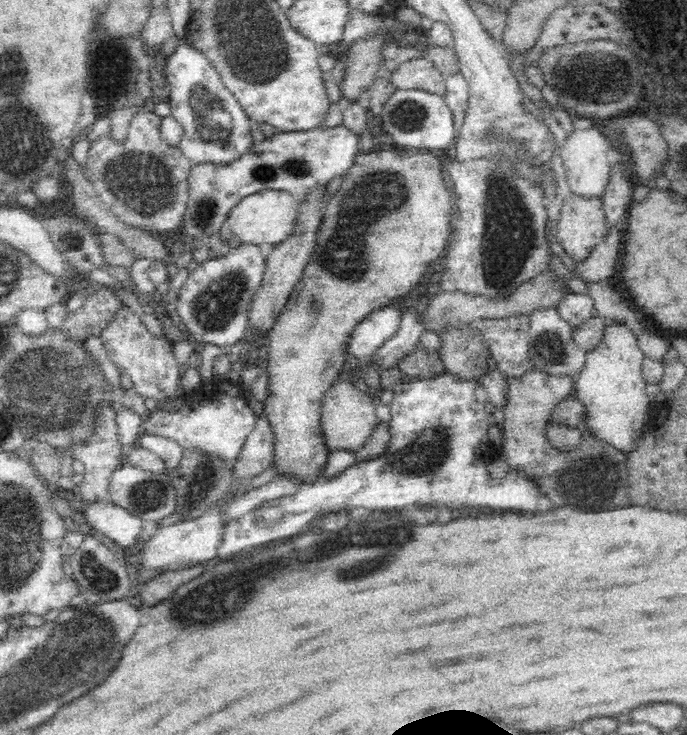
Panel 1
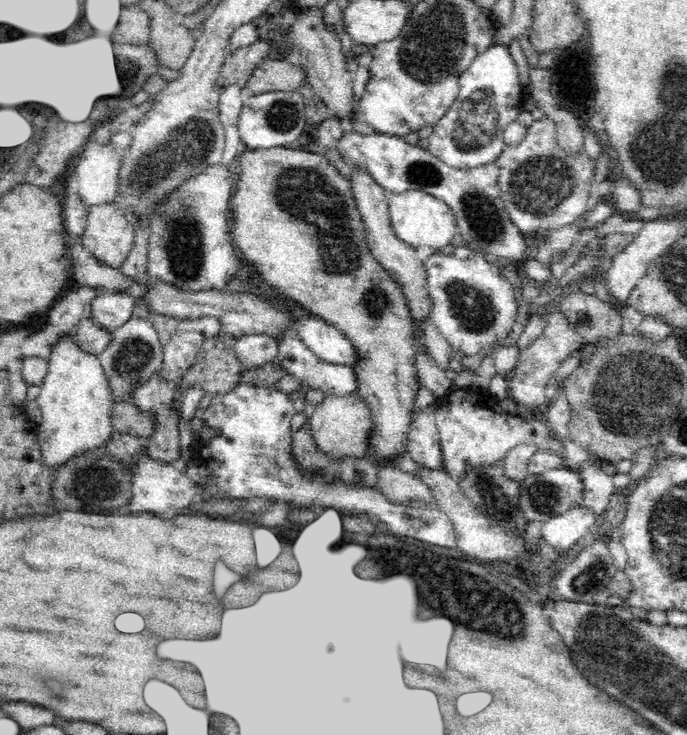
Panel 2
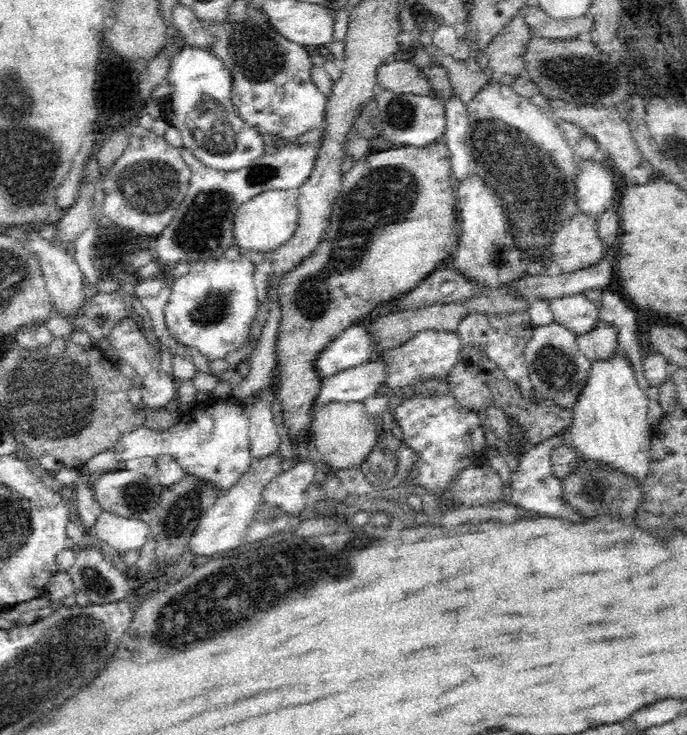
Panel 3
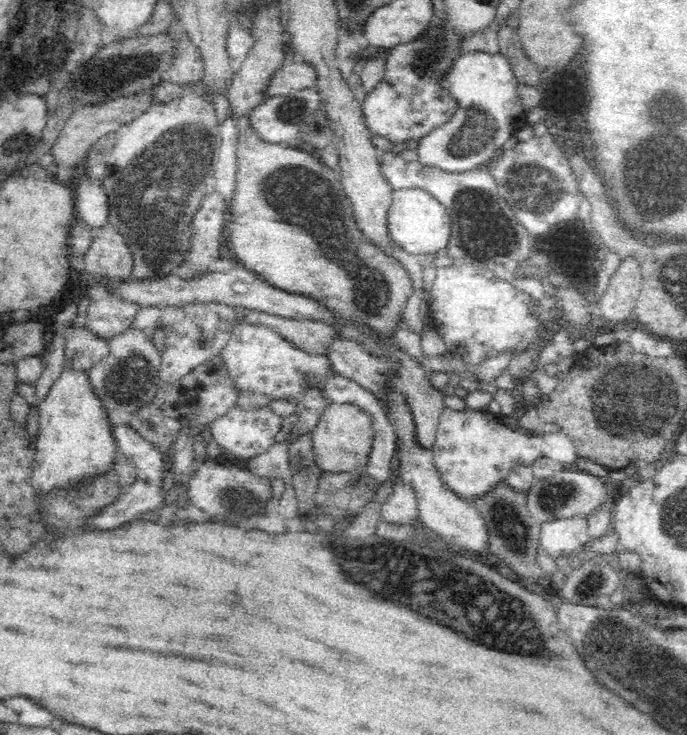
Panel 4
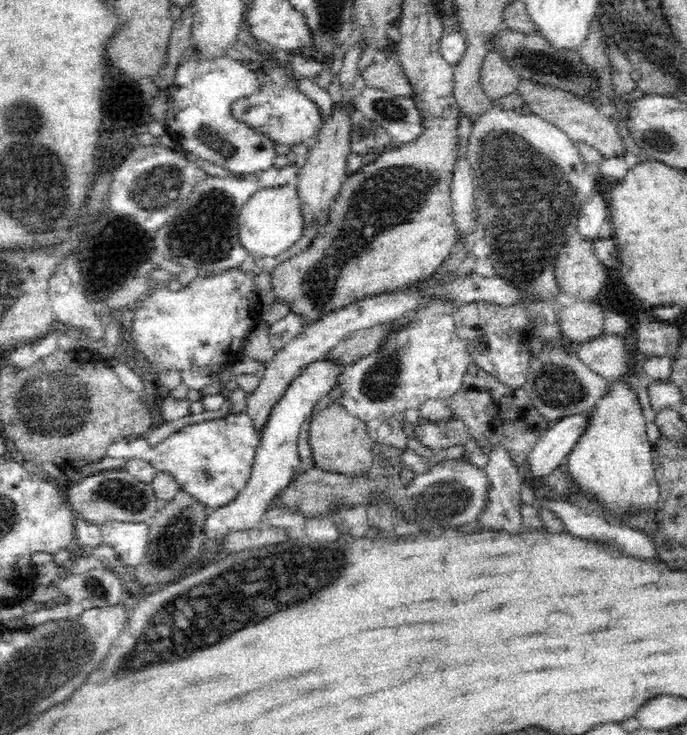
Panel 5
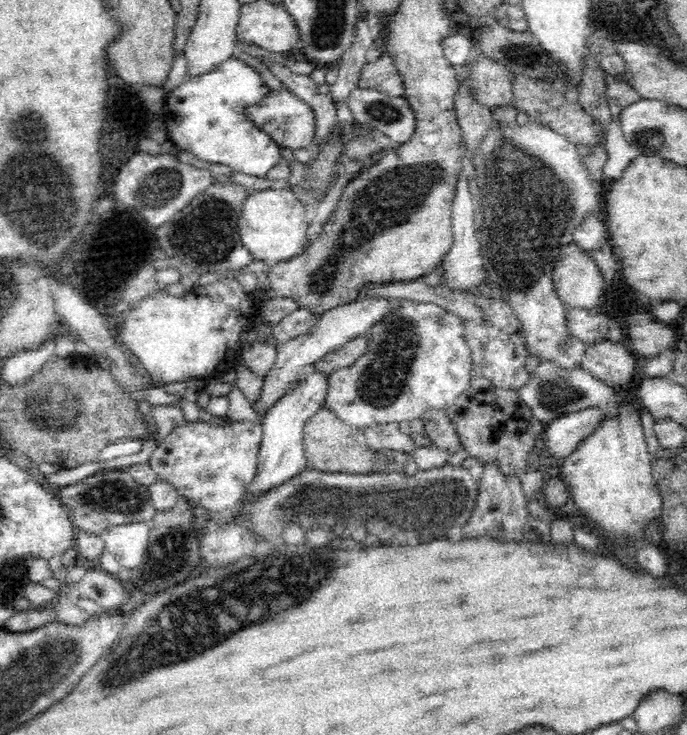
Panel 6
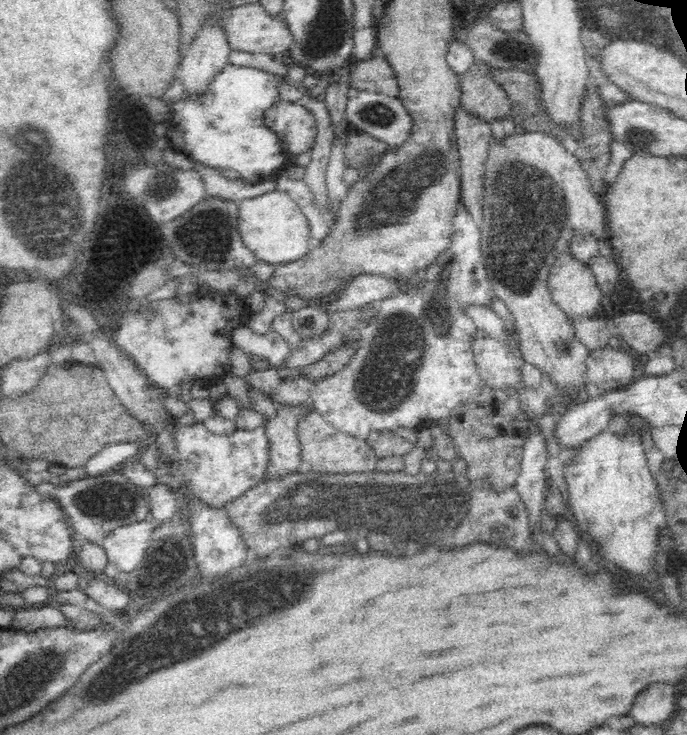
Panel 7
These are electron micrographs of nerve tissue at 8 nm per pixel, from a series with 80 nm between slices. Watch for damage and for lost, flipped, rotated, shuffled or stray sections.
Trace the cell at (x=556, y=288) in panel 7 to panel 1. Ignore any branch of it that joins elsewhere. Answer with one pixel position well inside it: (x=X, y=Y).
(x=582, y=226)

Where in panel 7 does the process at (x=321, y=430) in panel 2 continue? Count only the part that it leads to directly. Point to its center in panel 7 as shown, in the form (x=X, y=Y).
(x=325, y=449)

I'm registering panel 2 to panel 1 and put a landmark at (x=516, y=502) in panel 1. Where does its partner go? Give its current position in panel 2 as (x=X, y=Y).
(x=170, y=502)

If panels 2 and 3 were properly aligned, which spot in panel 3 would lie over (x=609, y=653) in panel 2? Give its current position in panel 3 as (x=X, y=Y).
(x=77, y=653)

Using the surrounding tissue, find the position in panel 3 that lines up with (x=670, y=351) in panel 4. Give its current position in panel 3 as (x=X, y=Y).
(x=16, y=351)

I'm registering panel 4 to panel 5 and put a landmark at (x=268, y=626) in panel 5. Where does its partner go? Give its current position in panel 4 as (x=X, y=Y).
(x=418, y=626)

